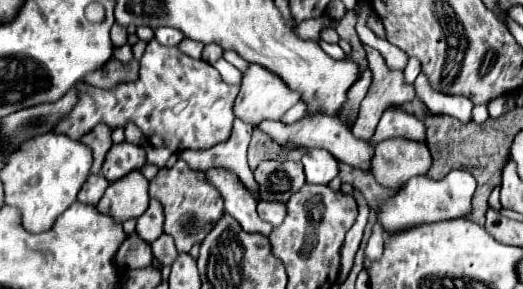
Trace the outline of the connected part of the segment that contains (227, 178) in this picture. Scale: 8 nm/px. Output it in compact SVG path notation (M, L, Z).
M210 168L204 170L204 178L220 192L220 196L224 198L224 212L230 214L244 228L244 232L258 232L268 236L272 226L260 220L260 216L256 214L254 196L250 196L250 192L234 172L226 168Z

